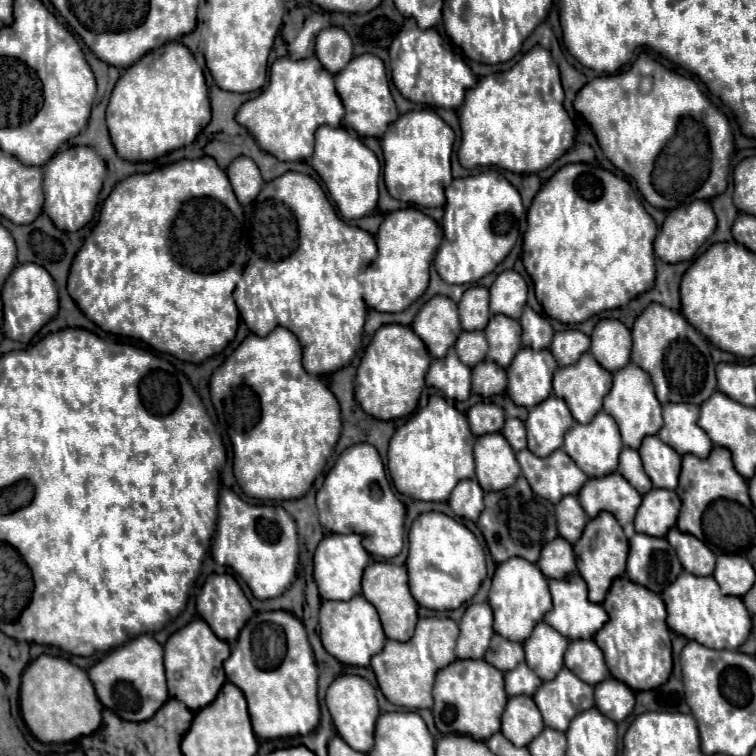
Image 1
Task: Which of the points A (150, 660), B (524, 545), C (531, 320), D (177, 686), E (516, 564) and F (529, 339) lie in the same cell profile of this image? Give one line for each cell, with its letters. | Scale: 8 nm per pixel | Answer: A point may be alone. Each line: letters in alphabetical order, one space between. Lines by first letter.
A
B
C F
D
E

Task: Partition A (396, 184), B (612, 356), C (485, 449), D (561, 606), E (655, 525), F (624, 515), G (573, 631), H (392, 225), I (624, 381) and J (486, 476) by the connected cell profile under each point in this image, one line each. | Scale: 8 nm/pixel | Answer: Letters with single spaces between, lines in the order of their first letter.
A
B
C J
D G
E
F
H
I

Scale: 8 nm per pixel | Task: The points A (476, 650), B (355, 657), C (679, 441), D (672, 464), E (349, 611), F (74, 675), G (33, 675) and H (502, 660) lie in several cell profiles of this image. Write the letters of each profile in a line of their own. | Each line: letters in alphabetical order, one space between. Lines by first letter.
A
B E
C
D
F G
H

